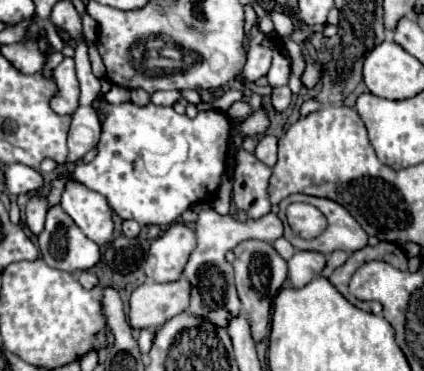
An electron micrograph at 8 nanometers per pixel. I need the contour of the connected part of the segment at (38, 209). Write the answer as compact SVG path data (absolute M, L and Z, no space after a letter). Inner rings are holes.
M32 196L26 206L26 224L34 236L38 236L44 230L46 222L46 200Z

